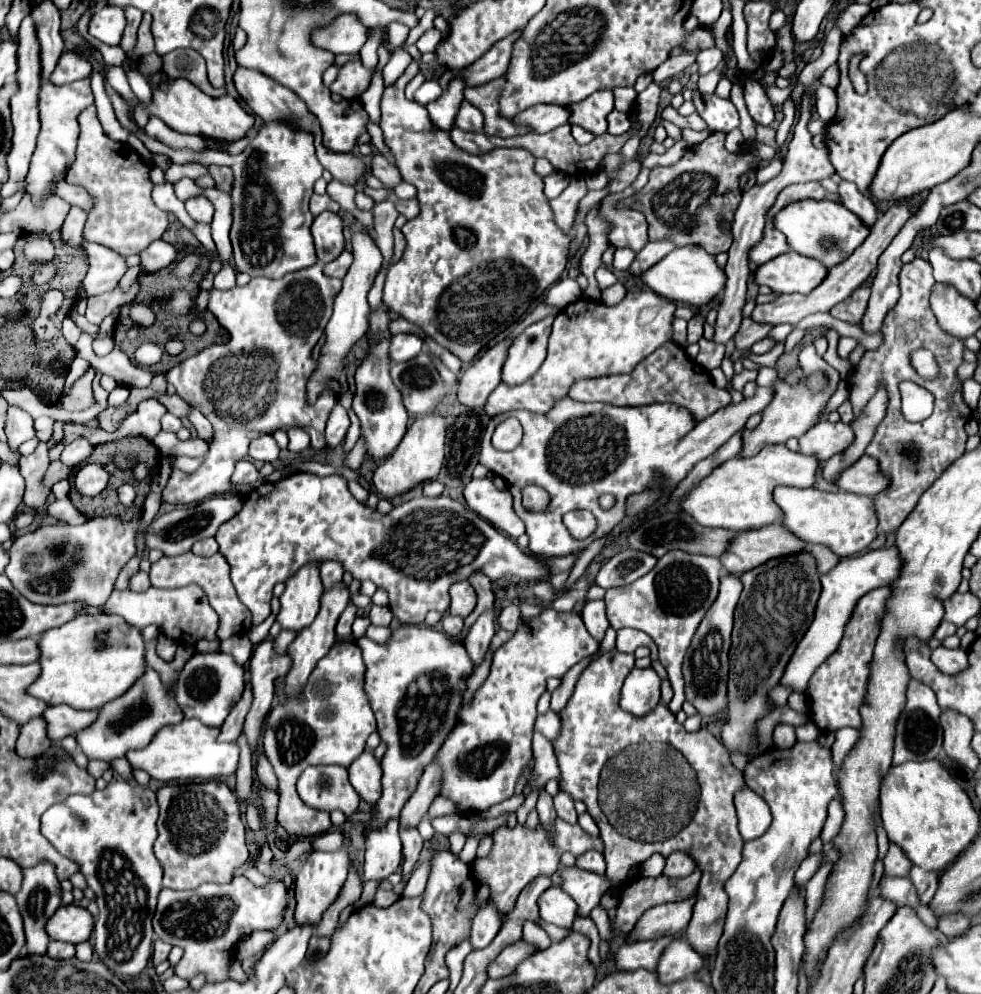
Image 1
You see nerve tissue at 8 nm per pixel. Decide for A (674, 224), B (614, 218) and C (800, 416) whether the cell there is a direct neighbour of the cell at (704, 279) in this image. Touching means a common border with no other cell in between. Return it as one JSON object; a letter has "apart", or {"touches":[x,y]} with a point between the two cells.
{"A":{"touches":[698,246]},"B":"apart","C":"apart"}

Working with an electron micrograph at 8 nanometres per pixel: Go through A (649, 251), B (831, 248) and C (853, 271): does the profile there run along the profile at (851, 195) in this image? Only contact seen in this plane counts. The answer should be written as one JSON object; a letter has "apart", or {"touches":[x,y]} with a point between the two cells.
{"A":"apart","B":{"touches":[854,214]},"C":{"touches":[874,223]}}

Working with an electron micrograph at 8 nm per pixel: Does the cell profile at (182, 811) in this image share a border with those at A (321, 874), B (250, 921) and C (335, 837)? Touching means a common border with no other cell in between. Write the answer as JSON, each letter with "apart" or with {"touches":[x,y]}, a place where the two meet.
{"A":"apart","B":{"touches":[200,885]},"C":"apart"}

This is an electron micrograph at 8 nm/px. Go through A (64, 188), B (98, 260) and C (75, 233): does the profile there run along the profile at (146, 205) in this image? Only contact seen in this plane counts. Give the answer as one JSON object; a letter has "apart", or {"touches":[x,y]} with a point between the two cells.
{"A":{"touches":[85,189]},"B":{"touches":[106,246]},"C":{"touches":[83,229]}}

